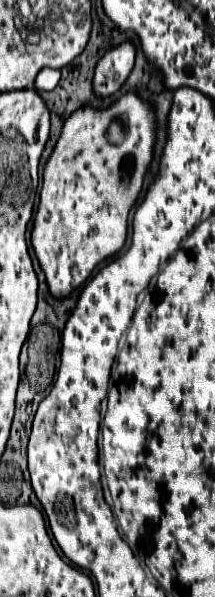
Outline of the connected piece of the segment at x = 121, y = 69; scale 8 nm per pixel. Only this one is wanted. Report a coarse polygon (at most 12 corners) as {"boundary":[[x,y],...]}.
{"boundary":[[126,40],[100,58],[98,96],[110,96],[134,66],[136,46]]}

